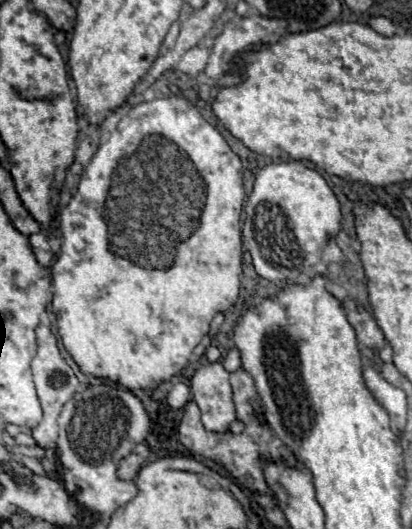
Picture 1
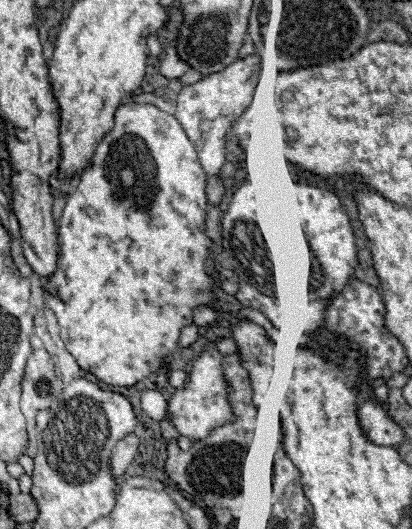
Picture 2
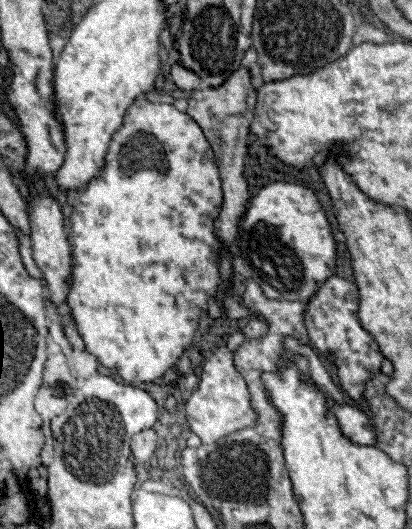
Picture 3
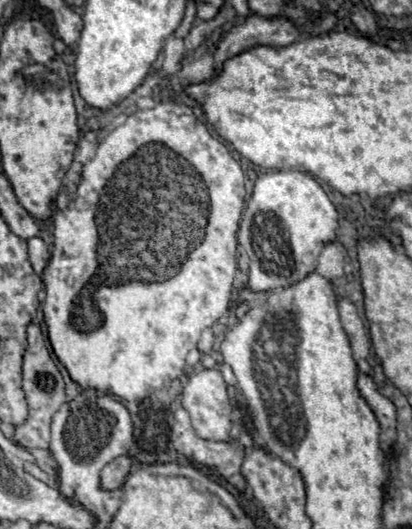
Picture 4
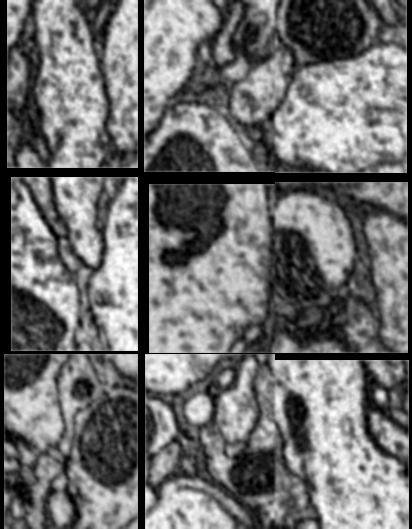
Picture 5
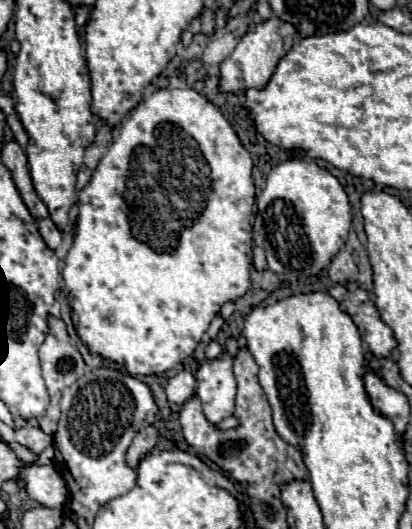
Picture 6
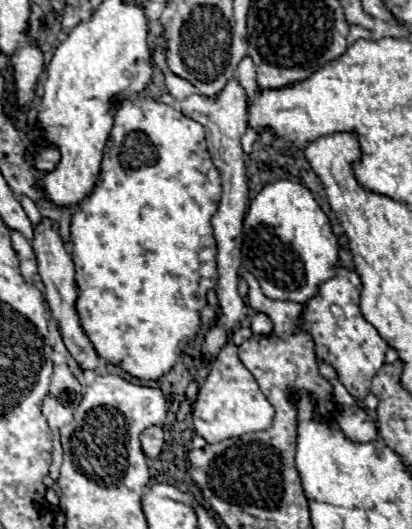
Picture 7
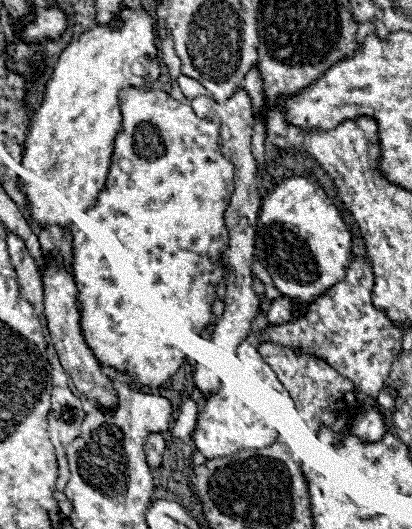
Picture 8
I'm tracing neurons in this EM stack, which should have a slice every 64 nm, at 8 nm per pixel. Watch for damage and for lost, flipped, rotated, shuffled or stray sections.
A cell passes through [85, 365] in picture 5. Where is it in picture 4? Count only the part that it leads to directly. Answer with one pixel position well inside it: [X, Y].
[45, 391]

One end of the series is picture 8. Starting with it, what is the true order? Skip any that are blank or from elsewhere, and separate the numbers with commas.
8, 7, 3, 2, 5, 6, 1, 4

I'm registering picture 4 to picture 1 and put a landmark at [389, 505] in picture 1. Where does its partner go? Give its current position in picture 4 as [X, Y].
[376, 518]

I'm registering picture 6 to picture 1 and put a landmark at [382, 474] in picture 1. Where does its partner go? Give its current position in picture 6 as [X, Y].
[382, 476]

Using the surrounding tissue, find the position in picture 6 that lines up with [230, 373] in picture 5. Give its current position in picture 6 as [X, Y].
[211, 349]

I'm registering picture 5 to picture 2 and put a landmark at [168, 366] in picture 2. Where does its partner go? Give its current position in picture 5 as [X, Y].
[214, 369]

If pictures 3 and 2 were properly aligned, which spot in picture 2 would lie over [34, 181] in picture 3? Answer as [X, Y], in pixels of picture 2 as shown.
[26, 180]

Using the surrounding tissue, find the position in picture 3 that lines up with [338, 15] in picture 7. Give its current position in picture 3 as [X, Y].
[344, 19]

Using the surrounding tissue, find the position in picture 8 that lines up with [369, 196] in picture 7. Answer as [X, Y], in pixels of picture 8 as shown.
[382, 190]

